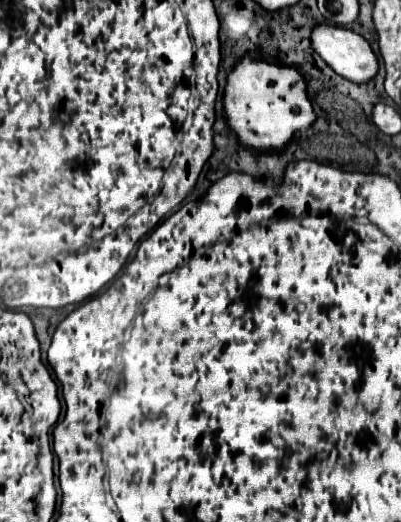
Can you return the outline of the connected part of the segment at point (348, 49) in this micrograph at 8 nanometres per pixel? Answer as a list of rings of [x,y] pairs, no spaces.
[[[317,25],[311,35],[311,47],[319,51],[321,59],[341,77],[353,81],[353,83],[367,83],[367,79],[375,79],[379,73],[379,57],[373,51],[373,47],[363,39],[359,33],[345,29],[345,27],[335,27],[335,25]]]

